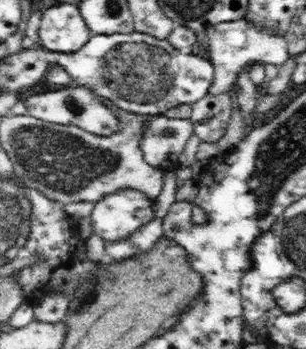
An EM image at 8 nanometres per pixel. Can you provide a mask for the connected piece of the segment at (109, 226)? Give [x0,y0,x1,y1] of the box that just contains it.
[89,189,154,241]

